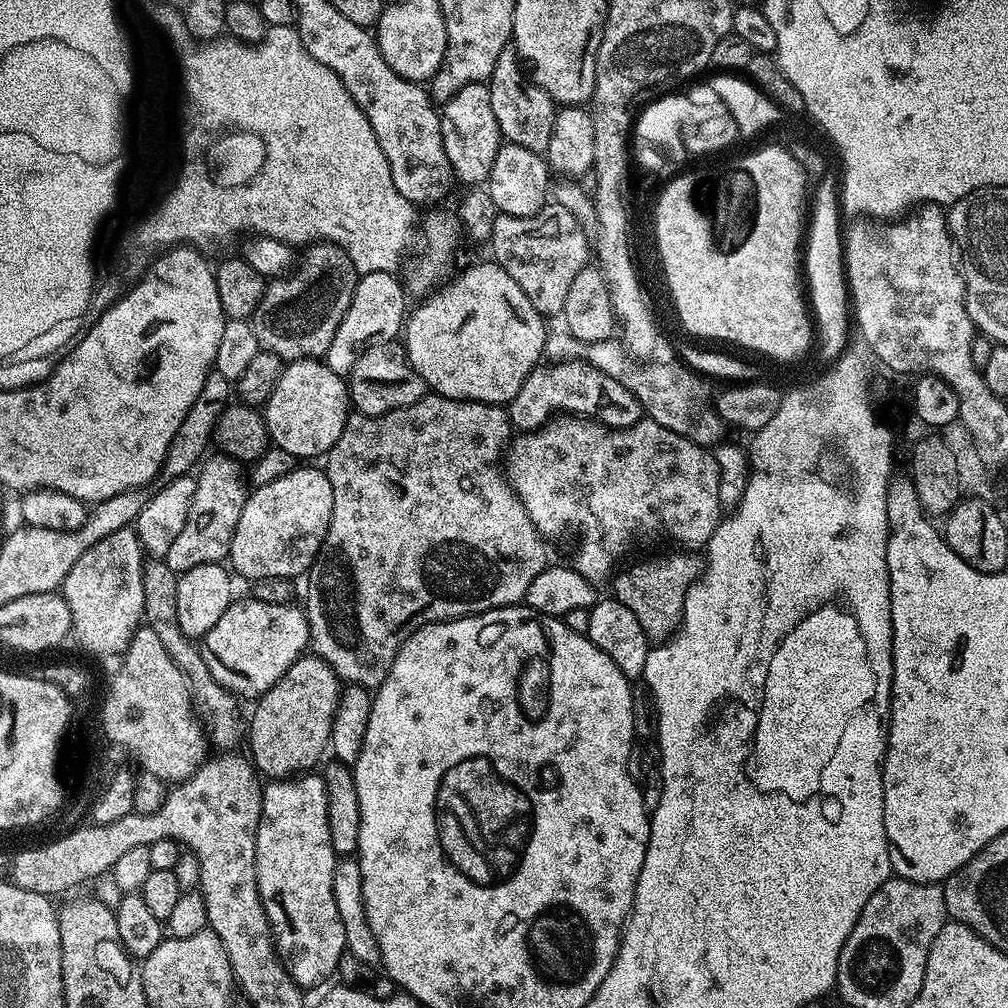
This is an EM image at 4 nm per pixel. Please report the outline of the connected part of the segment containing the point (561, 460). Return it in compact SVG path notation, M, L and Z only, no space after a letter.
M560 414L549 419L548 423L543 424L541 428L534 428L530 432L517 435L517 437L517 440L515 437L506 448L506 483L508 487L516 493L526 514L530 514L530 522L534 522L534 526L545 541L551 542L551 540L558 539L559 536L576 536L576 553L573 554L570 564L571 567L578 570L578 574L582 574L582 578L586 578L591 584L603 585L603 580L607 581L617 571L616 563L639 540L669 540L672 546L680 550L704 550L707 549L714 530L720 525L722 509L718 498L718 462L715 455L711 451L701 448L700 445L690 442L682 434L674 434L674 430L666 430L666 426L658 426L658 422L645 418L629 428L607 428L599 420L585 418L579 414Z

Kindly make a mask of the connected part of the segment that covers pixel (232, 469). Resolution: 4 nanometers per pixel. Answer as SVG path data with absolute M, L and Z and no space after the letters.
M225 454L217 455L209 455L199 465L195 473L194 502L190 502L186 526L182 526L178 538L174 538L170 550L162 557L170 570L177 574L194 570L194 566L219 564L229 559L228 551L234 538L234 526L238 526L238 518L242 518L242 506L248 501L249 489L244 488L246 472L240 461Z

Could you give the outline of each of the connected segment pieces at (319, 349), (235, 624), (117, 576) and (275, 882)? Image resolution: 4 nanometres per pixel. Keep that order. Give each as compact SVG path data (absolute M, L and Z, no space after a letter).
M317 242L305 252L308 253L302 256L291 274L273 279L265 287L262 302L258 302L250 321L261 349L273 352L277 358L285 362L314 360L328 353L330 342L334 338L334 330L338 330L338 322L342 322L350 306L350 298L354 294L358 279L354 262L350 262L350 258L338 245Z
M236 598L226 614L222 614L222 618L218 618L218 622L214 622L214 626L210 626L208 633L202 637L199 649L206 666L210 666L210 674L214 674L214 678L223 688L227 688L237 698L259 698L266 690L270 690L270 686L274 686L274 682L278 682L278 678L282 678L282 674L286 674L286 670L290 670L290 666L294 666L296 660L305 655L309 644L308 618L303 607L275 604L272 600Z
M135 527L114 530L102 542L94 542L66 574L62 595L70 610L71 635L96 656L119 657L144 620L143 574L146 560Z
M301 774L295 778L286 780L272 780L263 785L264 797L262 798L262 814L256 831L256 881L258 882L258 894L262 906L266 910L268 925L272 927L272 943L276 946L276 954L280 958L284 969L290 974L292 981L301 990L309 990L315 984L320 984L340 964L340 959L345 959L346 934L342 930L342 918L338 918L338 906L334 906L334 866L338 854L330 842L330 822L326 822L326 790L324 789L324 778L320 774Z

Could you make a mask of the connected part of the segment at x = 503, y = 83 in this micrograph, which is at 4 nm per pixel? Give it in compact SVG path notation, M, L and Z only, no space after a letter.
M515 47L504 48L502 54L498 54L492 77L486 82L490 90L490 106L494 106L494 118L498 118L501 137L507 143L526 146L526 150L544 154L550 146L550 134L554 130L558 108L546 90L539 88L520 67L522 64Z

